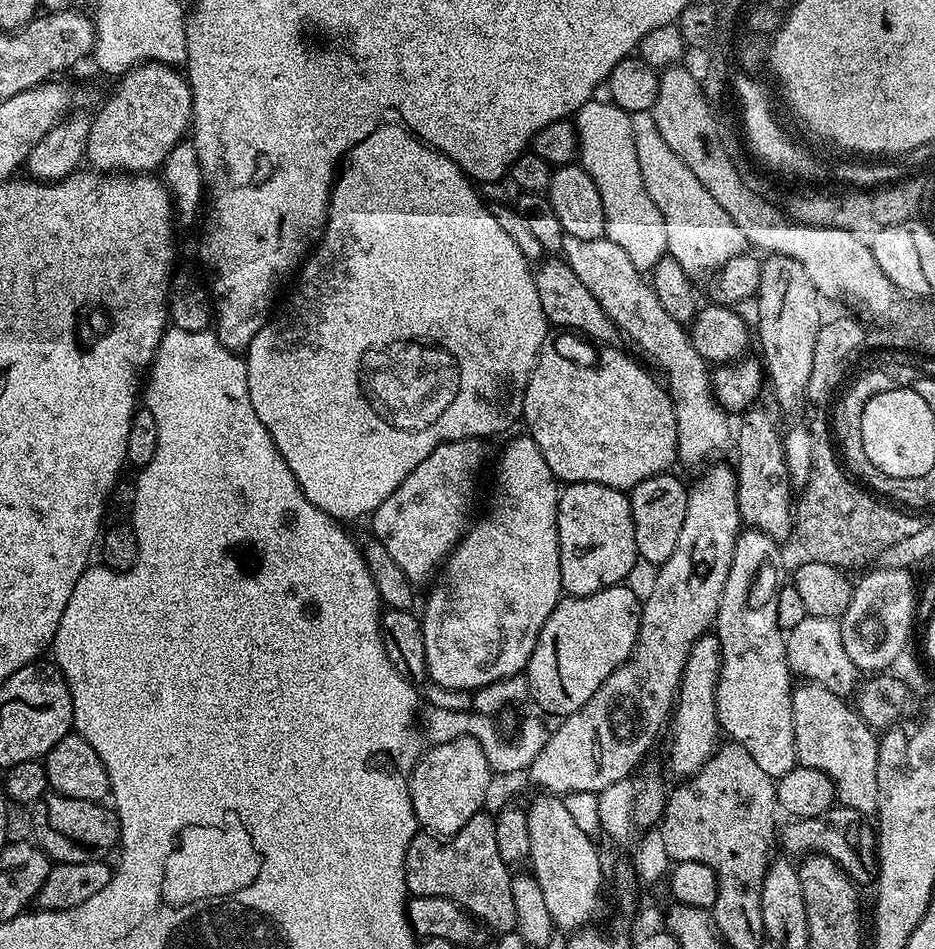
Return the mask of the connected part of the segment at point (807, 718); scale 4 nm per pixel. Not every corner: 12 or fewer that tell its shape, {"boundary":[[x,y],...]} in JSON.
{"boundary":[[793,687],[797,765],[875,813],[880,741],[845,697]]}

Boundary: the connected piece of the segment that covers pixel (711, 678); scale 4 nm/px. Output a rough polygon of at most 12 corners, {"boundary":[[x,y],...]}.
{"boundary":[[694,642],[670,717],[668,768],[690,778],[722,740],[720,643]]}

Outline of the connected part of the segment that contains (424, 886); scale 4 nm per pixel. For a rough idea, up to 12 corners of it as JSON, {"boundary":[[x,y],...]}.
{"boundary":[[481,810],[406,850],[412,896],[445,896],[485,929],[516,927],[513,873]]}

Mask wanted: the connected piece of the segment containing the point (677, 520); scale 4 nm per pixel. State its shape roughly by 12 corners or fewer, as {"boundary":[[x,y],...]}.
{"boundary":[[673,474],[627,493],[639,559],[674,554],[689,489]]}

